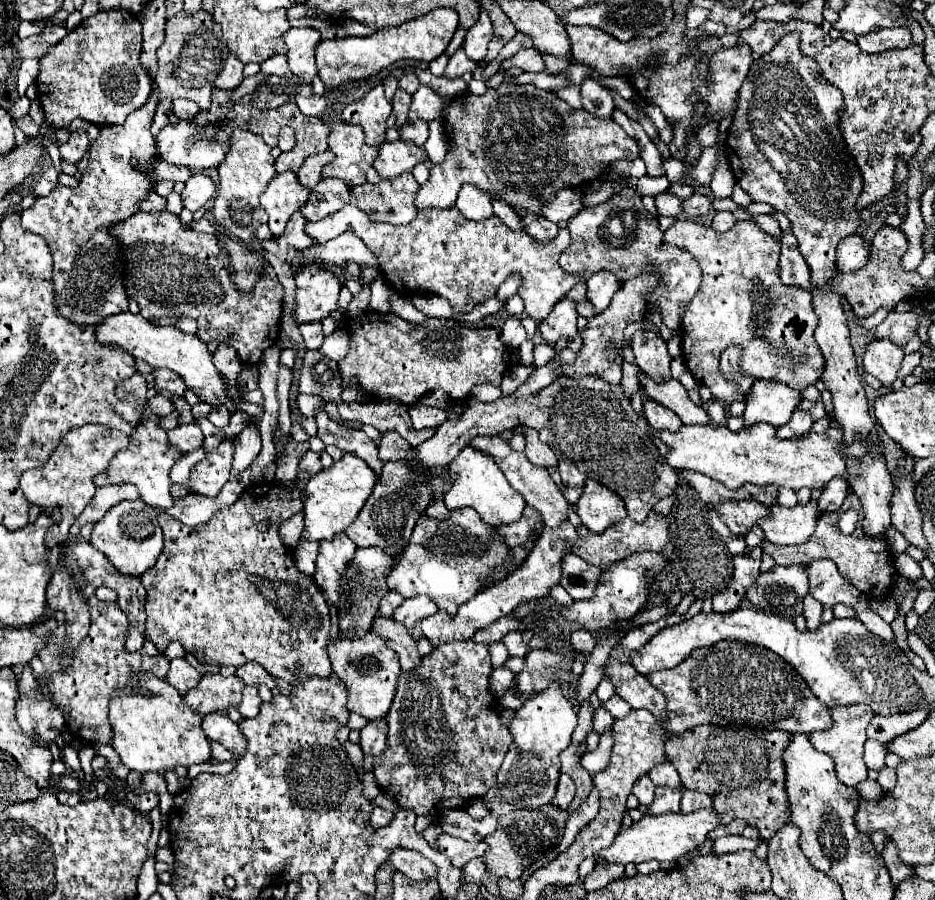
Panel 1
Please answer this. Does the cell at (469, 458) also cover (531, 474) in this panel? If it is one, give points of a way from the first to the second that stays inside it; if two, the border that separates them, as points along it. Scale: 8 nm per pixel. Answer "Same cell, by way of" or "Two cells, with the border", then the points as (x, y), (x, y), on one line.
Two cells, with the border (470, 444), (474, 449), (479, 449), (494, 458), (498, 467), (504, 472), (508, 483), (518, 493), (523, 495), (527, 504)

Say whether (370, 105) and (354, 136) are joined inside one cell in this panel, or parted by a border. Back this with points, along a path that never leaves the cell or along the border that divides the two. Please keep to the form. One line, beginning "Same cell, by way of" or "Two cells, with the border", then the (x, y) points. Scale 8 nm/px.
Two cells, with the border (341, 120), (344, 123), (359, 125), (360, 127), (362, 127), (362, 129), (364, 130), (366, 145), (369, 145), (370, 147), (379, 148)

